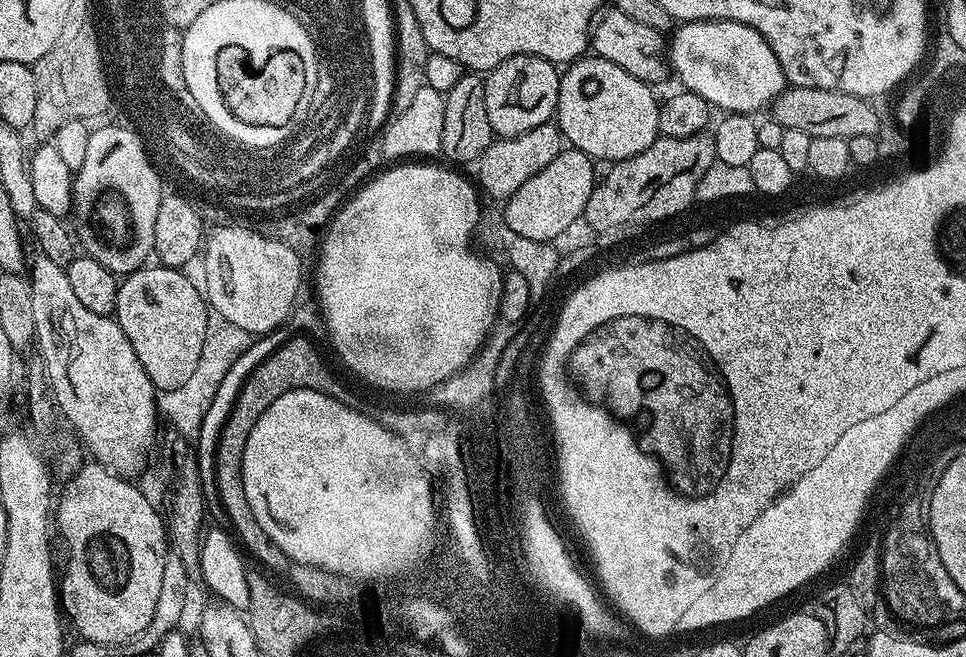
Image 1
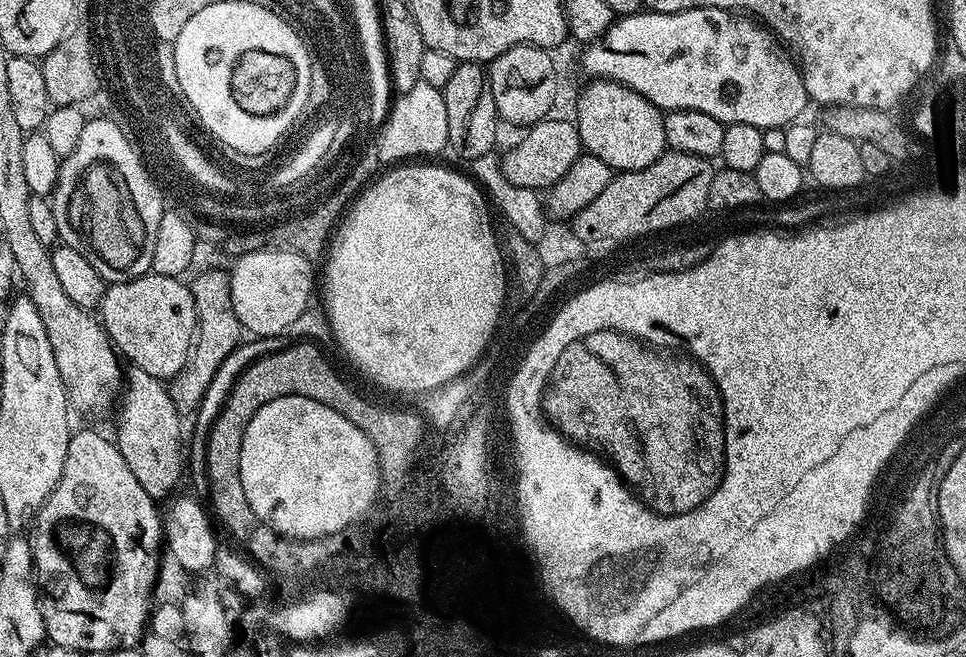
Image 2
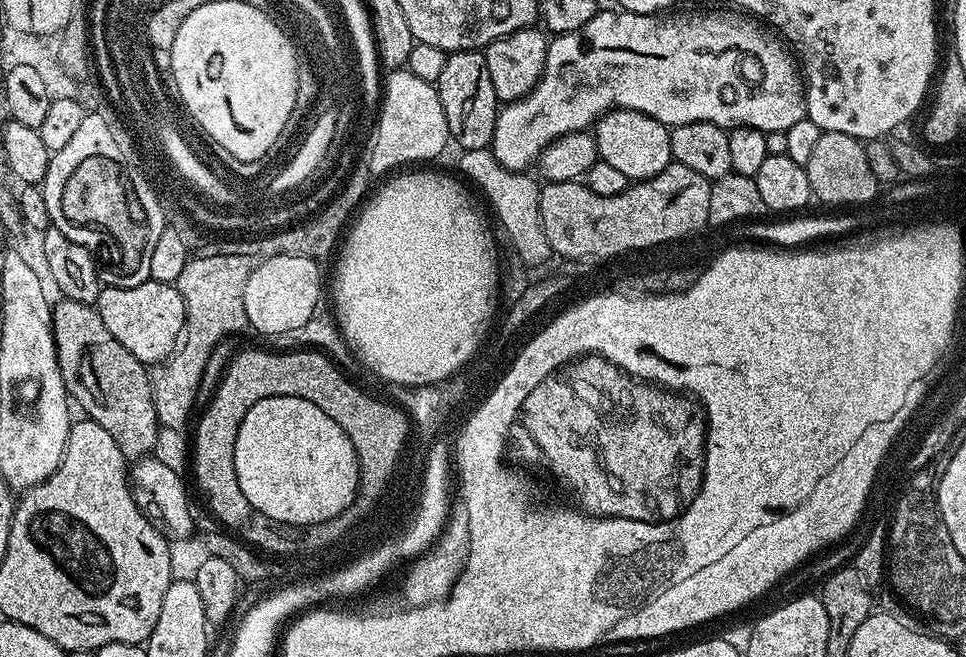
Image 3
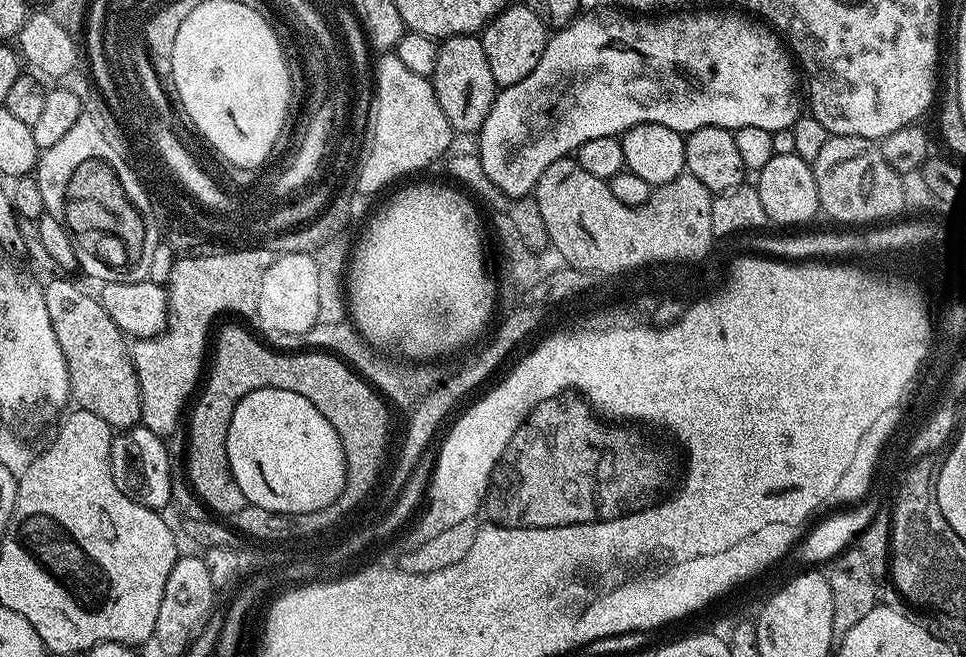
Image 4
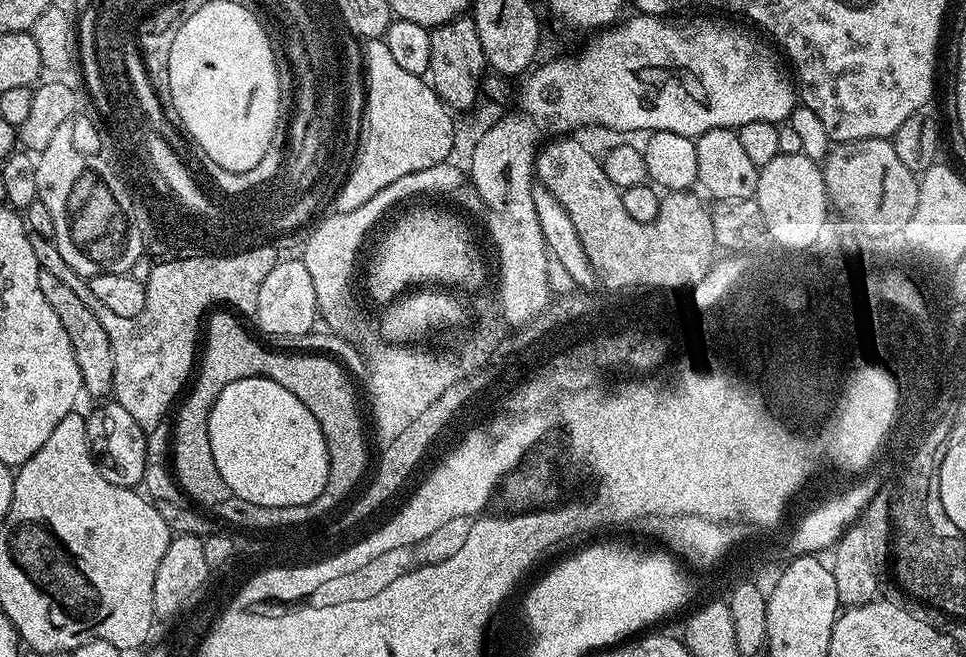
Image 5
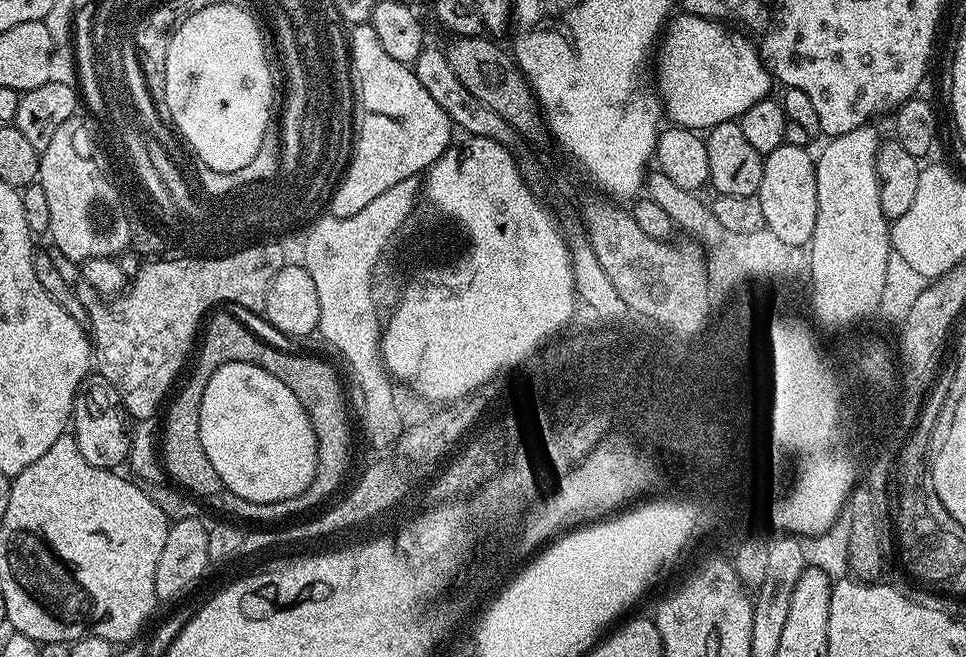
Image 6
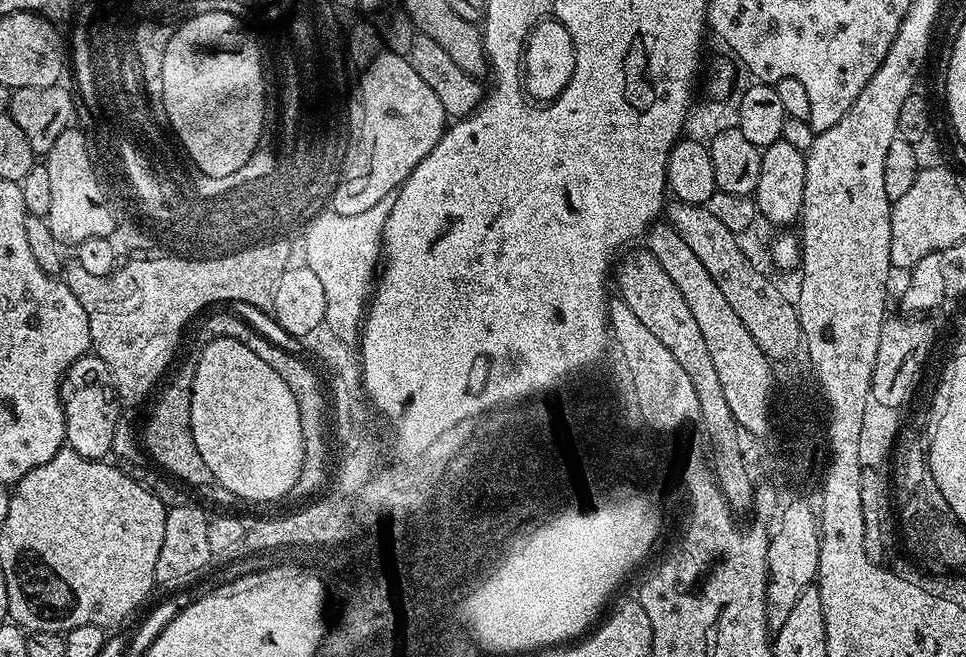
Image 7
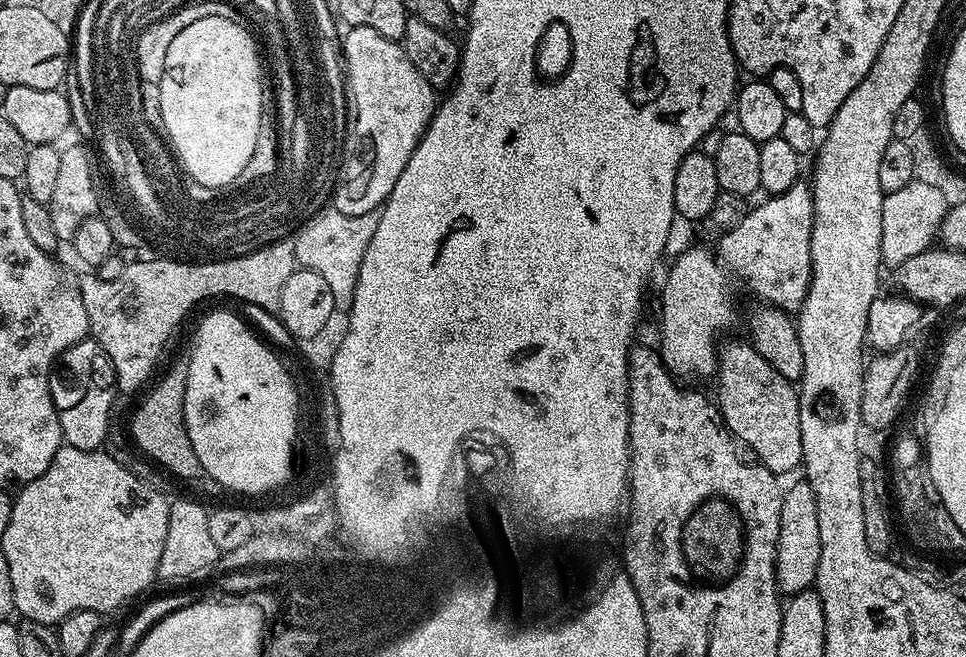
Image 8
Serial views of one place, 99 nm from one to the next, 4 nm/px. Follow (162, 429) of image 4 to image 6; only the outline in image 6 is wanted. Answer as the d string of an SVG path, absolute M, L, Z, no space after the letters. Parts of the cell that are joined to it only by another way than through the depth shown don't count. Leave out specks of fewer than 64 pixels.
M259 242L243 249L237 260L224 260L220 263L185 263L174 259L161 259L157 263L160 265L157 266L156 272L142 273L137 278L136 285L134 285L135 280L131 285L131 288L133 287L132 301L128 304L128 316L115 312L104 301L107 300L104 298L97 299L100 300L97 304L89 303L87 305L86 320L88 324L92 323L90 339L94 349L95 367L98 372L100 368L99 375L103 379L112 383L114 390L120 396L121 404L124 405L125 413L133 421L151 420L156 416L156 411L158 411L157 413L161 411L162 405L169 399L174 385L181 379L180 371L183 370L184 363L188 360L188 351L191 348L193 351L194 341L201 331L202 321L209 315L208 307L211 304L220 304L216 306L237 304L238 307L245 308L248 312L263 313L266 290L270 286L274 274L278 274L278 270L286 263L283 250L276 244L279 243Z

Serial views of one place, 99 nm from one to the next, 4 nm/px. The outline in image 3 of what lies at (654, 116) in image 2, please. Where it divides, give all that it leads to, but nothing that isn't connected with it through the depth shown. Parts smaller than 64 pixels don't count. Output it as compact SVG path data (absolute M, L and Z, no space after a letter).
M612 109L596 121L594 135L599 159L610 162L610 166L616 167L621 174L626 174L630 182L654 178L662 174L668 164L673 163L669 125L658 122L638 110Z

